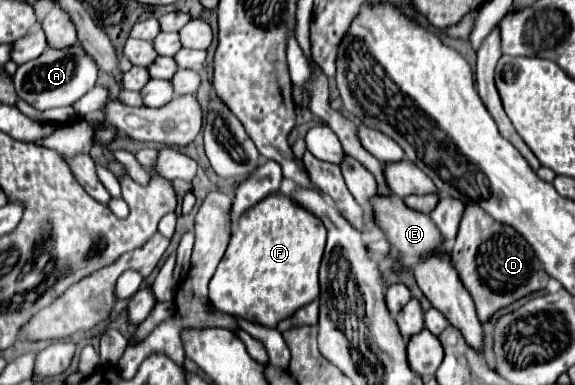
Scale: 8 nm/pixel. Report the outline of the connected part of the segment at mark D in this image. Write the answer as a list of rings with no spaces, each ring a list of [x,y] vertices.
[[[477,205],[465,207],[459,233],[451,251],[451,263],[459,273],[465,289],[471,293],[479,319],[483,323],[489,323],[497,311],[509,307],[517,299],[545,289],[549,281],[549,275],[545,273],[543,265],[539,263],[523,235],[517,233],[511,225],[493,221]]]

